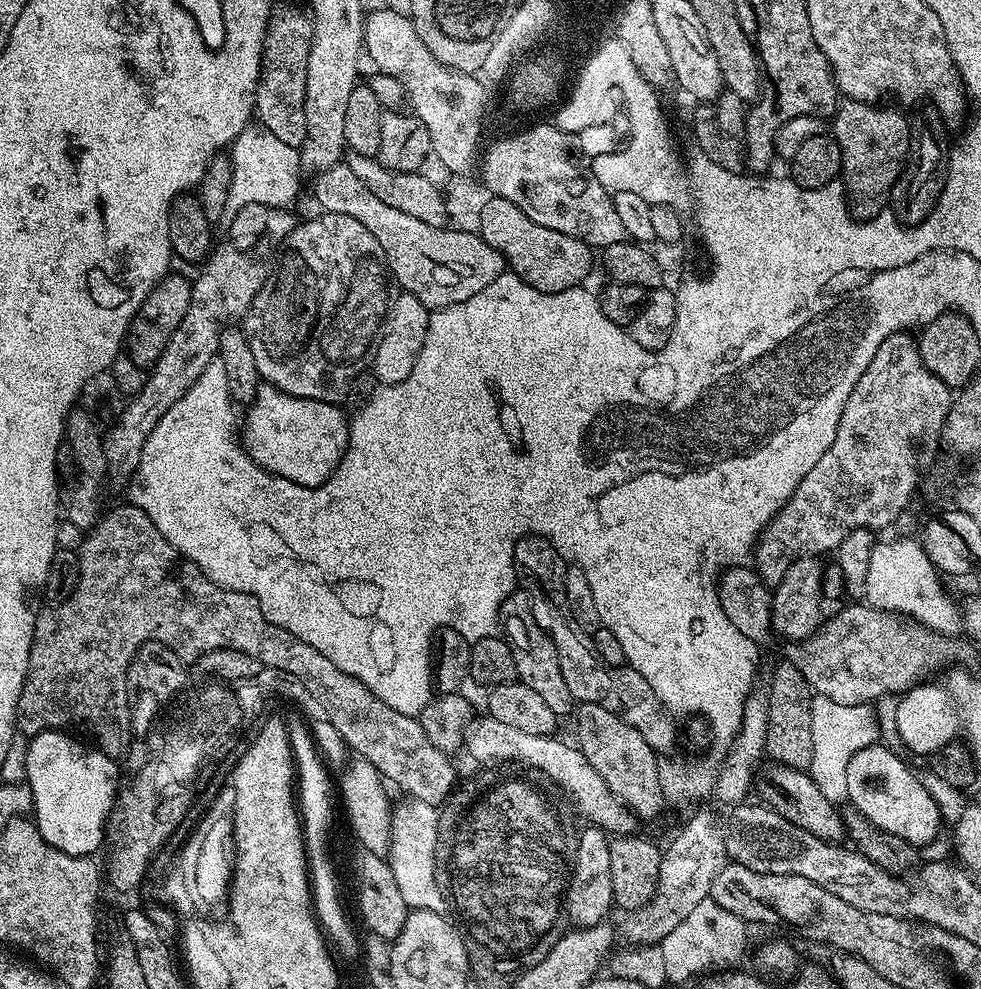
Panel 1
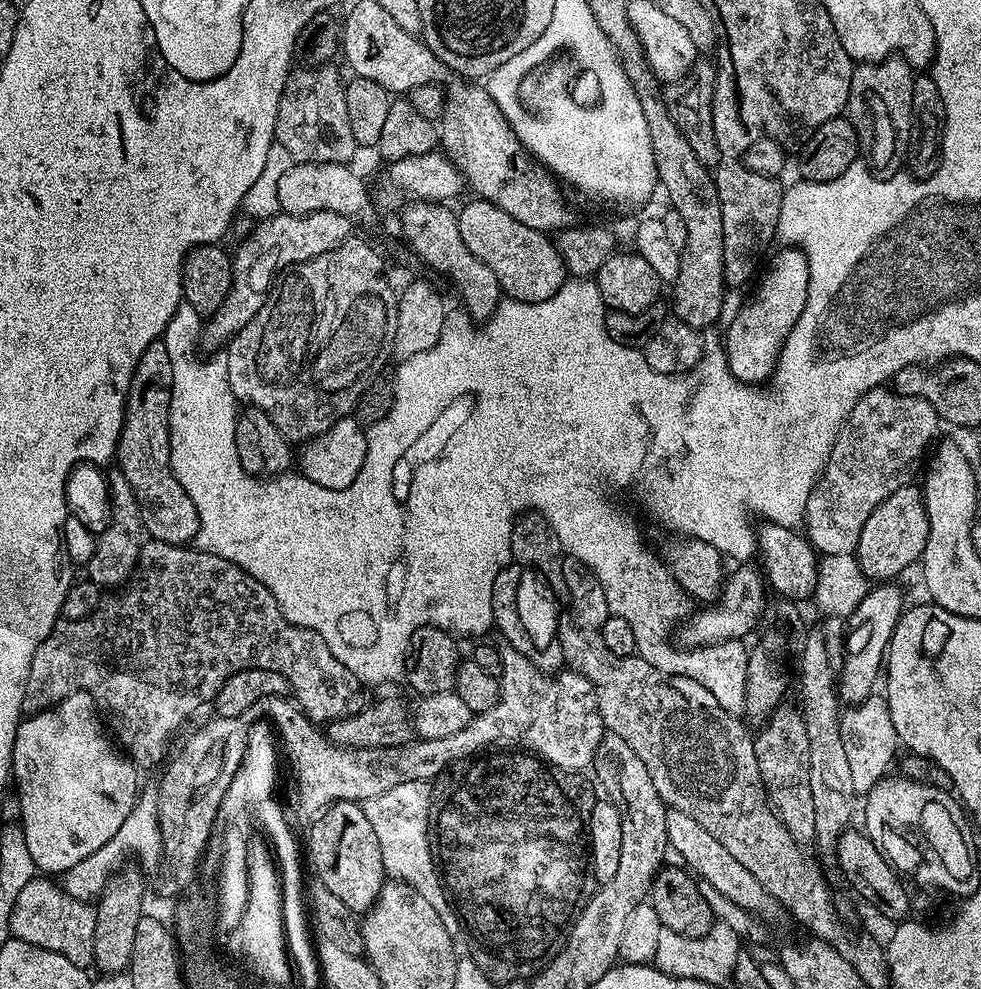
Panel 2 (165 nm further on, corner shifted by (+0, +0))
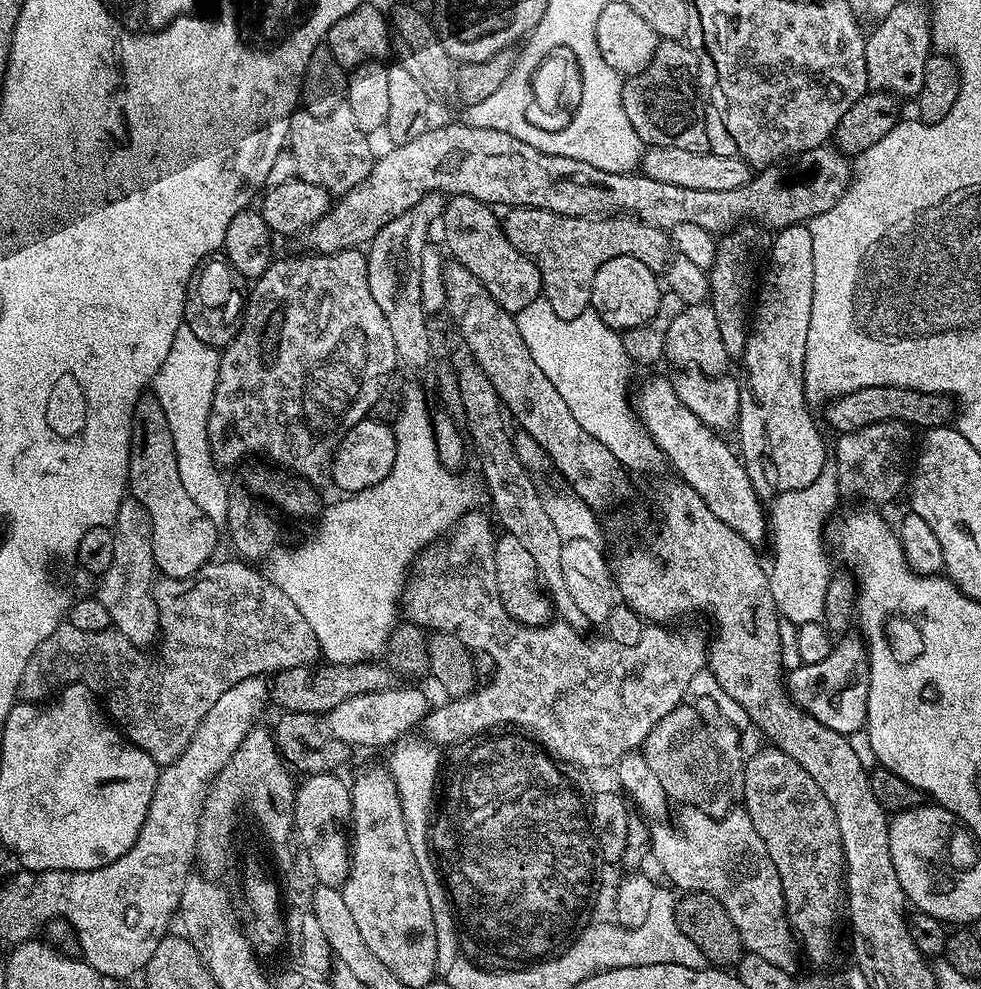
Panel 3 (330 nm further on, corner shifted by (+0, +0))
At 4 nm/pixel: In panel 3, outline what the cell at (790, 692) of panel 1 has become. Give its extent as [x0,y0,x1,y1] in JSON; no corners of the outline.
[742,747,844,964]

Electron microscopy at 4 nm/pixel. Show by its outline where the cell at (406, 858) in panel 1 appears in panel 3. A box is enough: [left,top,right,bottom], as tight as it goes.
[386,732,447,901]

